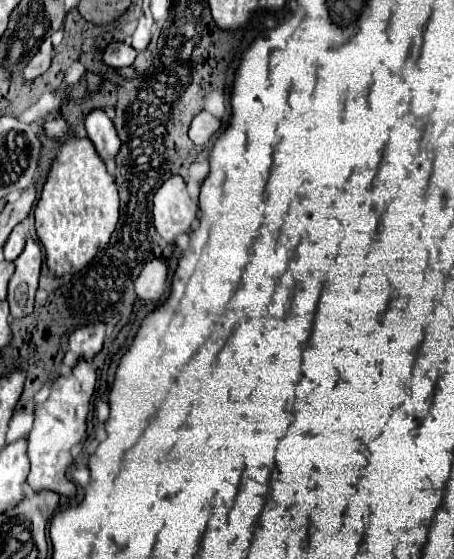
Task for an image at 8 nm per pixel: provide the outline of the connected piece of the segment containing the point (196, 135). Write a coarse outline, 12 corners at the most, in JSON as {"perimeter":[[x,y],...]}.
{"perimeter":[[200,111],[188,135],[196,145],[220,131],[218,117]]}

